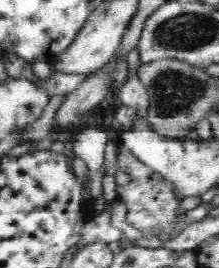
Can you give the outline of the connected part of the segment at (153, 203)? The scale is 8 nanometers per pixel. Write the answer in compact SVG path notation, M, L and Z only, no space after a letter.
M120 146L118 149L118 171L115 174L117 184L118 201L123 201L128 208L126 221L140 230L153 230L164 228L158 236L163 240L167 232L174 229L178 222L183 220L184 215L175 217L174 214L179 206L179 200L174 192L166 185L165 180L159 174L153 172L141 160L137 159L129 150Z

